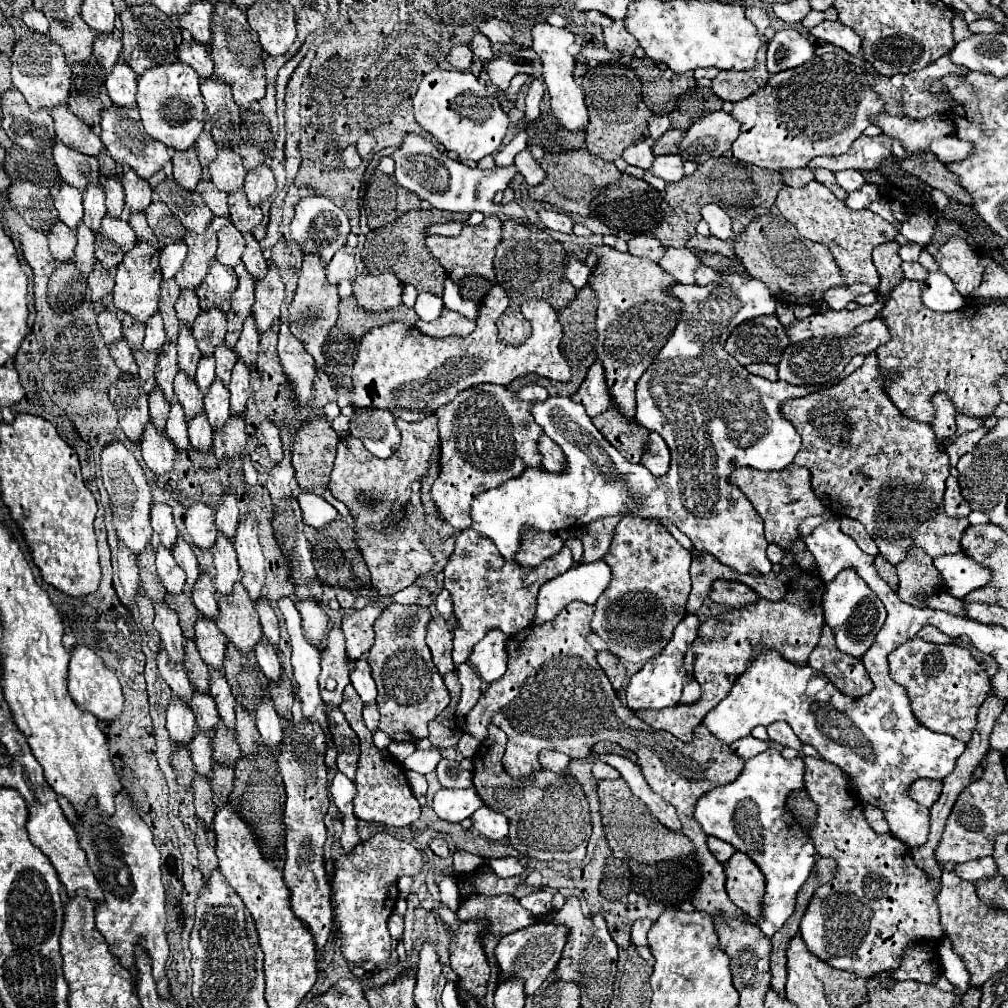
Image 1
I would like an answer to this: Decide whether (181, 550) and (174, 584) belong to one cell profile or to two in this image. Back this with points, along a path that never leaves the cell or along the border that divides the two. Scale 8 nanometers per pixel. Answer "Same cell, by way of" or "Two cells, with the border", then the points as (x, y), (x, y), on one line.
Two cells, with the border (172, 549), (173, 556), (175, 557), (177, 564), (181, 568), (183, 568), (184, 573), (186, 574), (184, 591)

